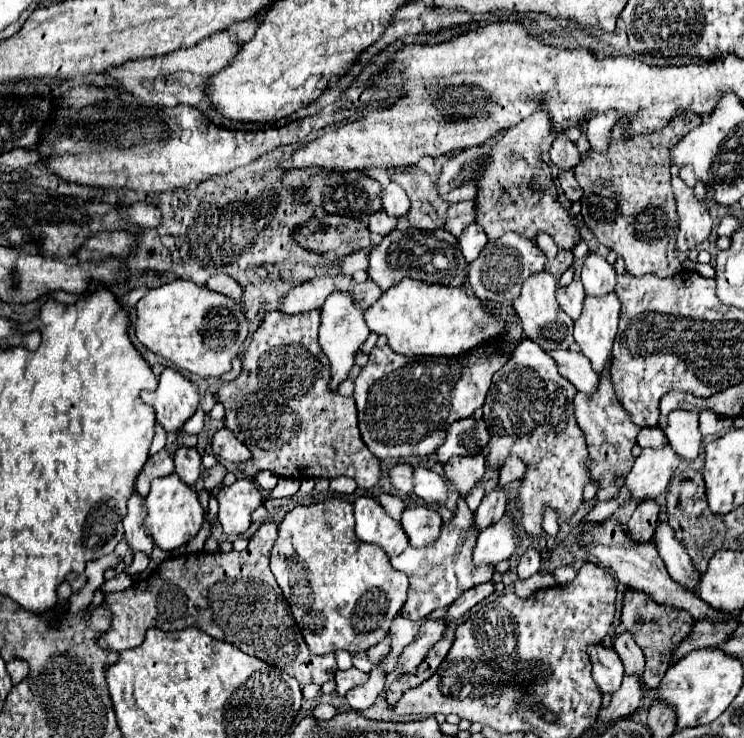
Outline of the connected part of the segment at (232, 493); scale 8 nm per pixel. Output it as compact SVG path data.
M237 479L217 493L219 523L227 535L243 535L251 525L253 511L263 505L263 495L251 479Z

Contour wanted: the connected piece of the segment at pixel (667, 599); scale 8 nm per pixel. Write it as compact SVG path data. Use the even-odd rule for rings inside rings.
M609 519L605 523L581 523L581 537L579 543L593 555L597 557L601 567L607 567L623 585L629 587L637 587L641 591L645 591L653 601L657 603L667 603L679 609L685 609L691 613L691 617L701 619L701 617L725 617L725 613L713 609L711 605L705 605L705 601L701 601L697 595L689 593L687 589L683 589L681 585L675 585L663 565L663 559L659 557L657 545L655 541L647 541L647 543L637 543L631 541L625 525L619 523L619 519Z

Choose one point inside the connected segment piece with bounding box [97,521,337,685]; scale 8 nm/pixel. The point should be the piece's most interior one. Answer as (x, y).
(232, 596)

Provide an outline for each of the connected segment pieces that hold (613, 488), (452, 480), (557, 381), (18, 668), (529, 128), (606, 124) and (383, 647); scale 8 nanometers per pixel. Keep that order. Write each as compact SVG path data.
M625 475L620 476L616 479L615 483L610 485L607 488L601 489L598 491L598 493L595 496L595 499L597 499L597 502L602 502L605 500L612 499L616 494L618 494L619 489L623 485L623 481L625 479Z
M483 455L477 457L453 457L443 465L445 479L451 485L451 489L459 497L467 497L475 483L479 483L485 475L485 459Z
M523 339L513 357L493 375L483 405L483 419L491 435L485 449L491 467L501 467L511 453L527 463L527 473L519 481L517 505L523 513L523 527L531 537L543 533L541 517L545 505L557 509L559 523L573 517L583 503L583 487L591 477L585 437L573 413L575 393L577 389L559 377L549 355L531 339Z
M17 659L9 661L9 663L7 663L7 673L9 673L9 677L11 677L11 683L17 685L17 683L25 677L25 673L27 673L25 661L17 661Z
M537 109L537 113L523 119L517 127L509 129L487 155L485 173L481 173L477 181L475 223L485 229L489 241L499 239L507 231L513 231L531 241L535 241L539 233L547 233L553 237L555 245L565 251L573 251L573 247L577 245L579 231L571 223L569 213L559 203L559 193L555 189L549 165L545 165L537 155L539 143L547 135L551 135L549 117L545 117L545 113Z
M609 110L598 114L587 123L587 138L594 151L602 154L607 152L608 137L616 120L617 111Z
M387 635L387 637L385 637L385 641L381 641L381 645L375 645L373 649L369 649L369 651L367 651L367 659L369 659L371 663L377 663L385 653L389 653L389 651L391 651L389 641L391 641L391 639L389 639L389 635Z

